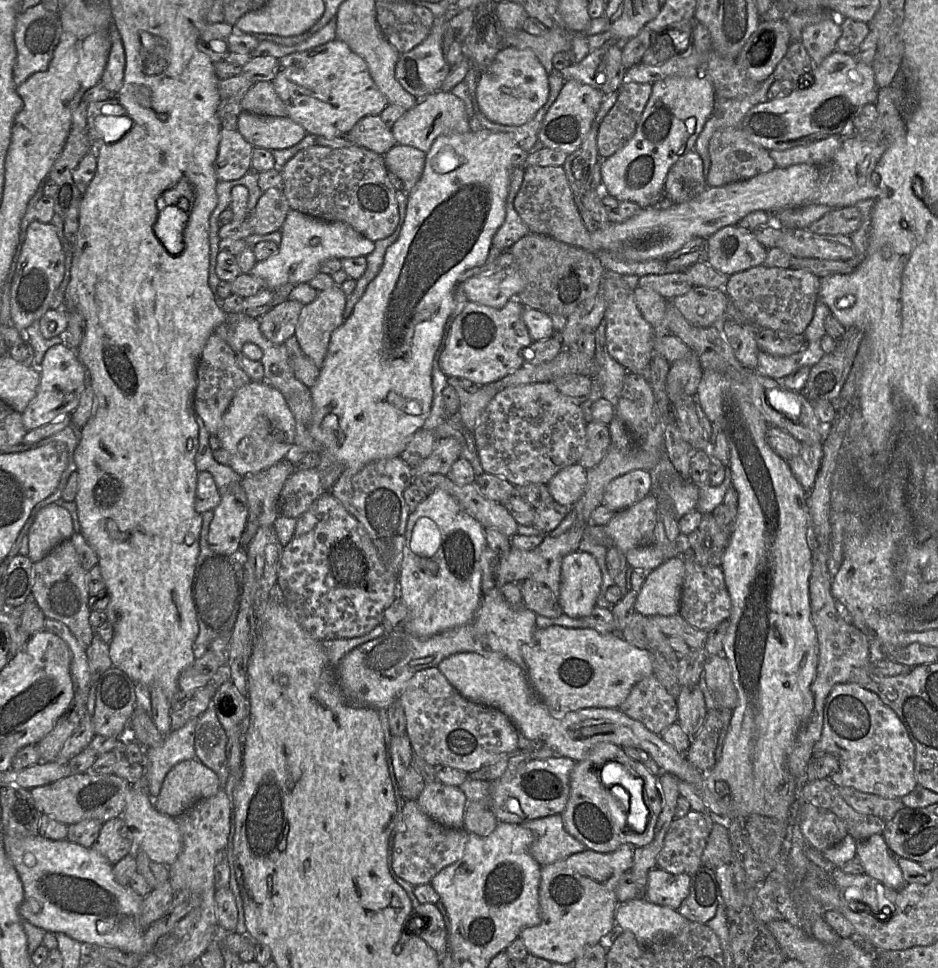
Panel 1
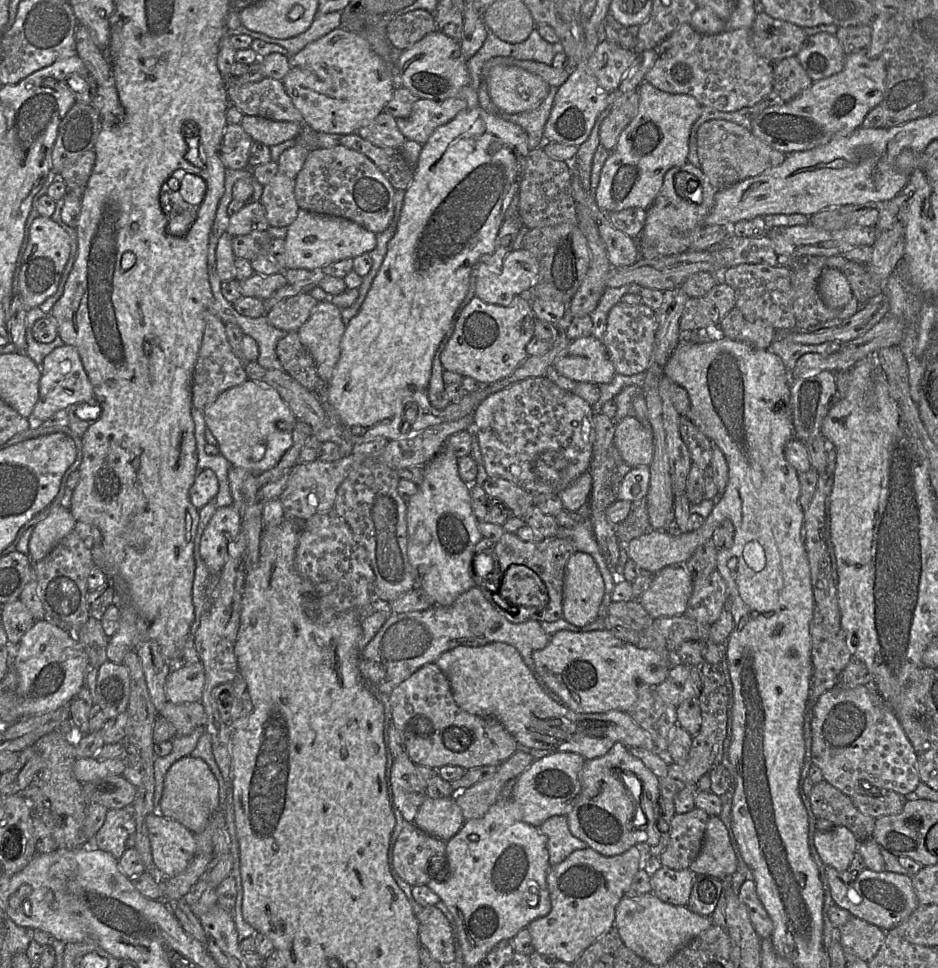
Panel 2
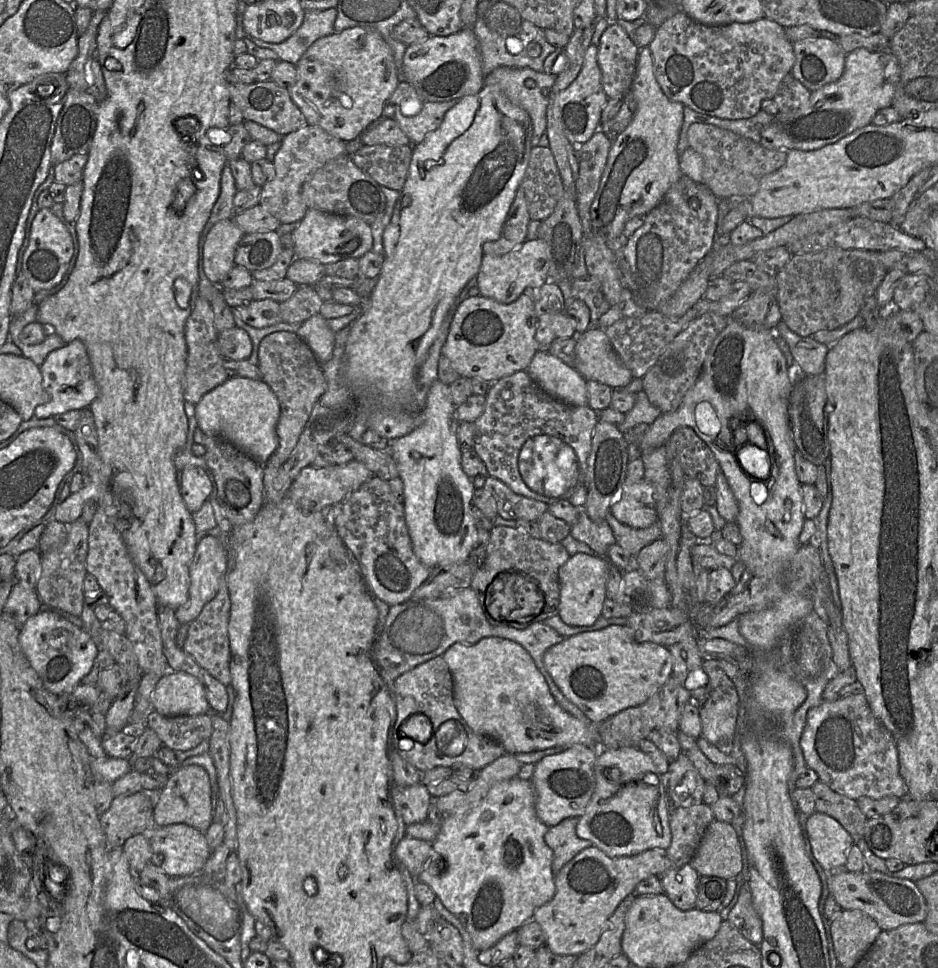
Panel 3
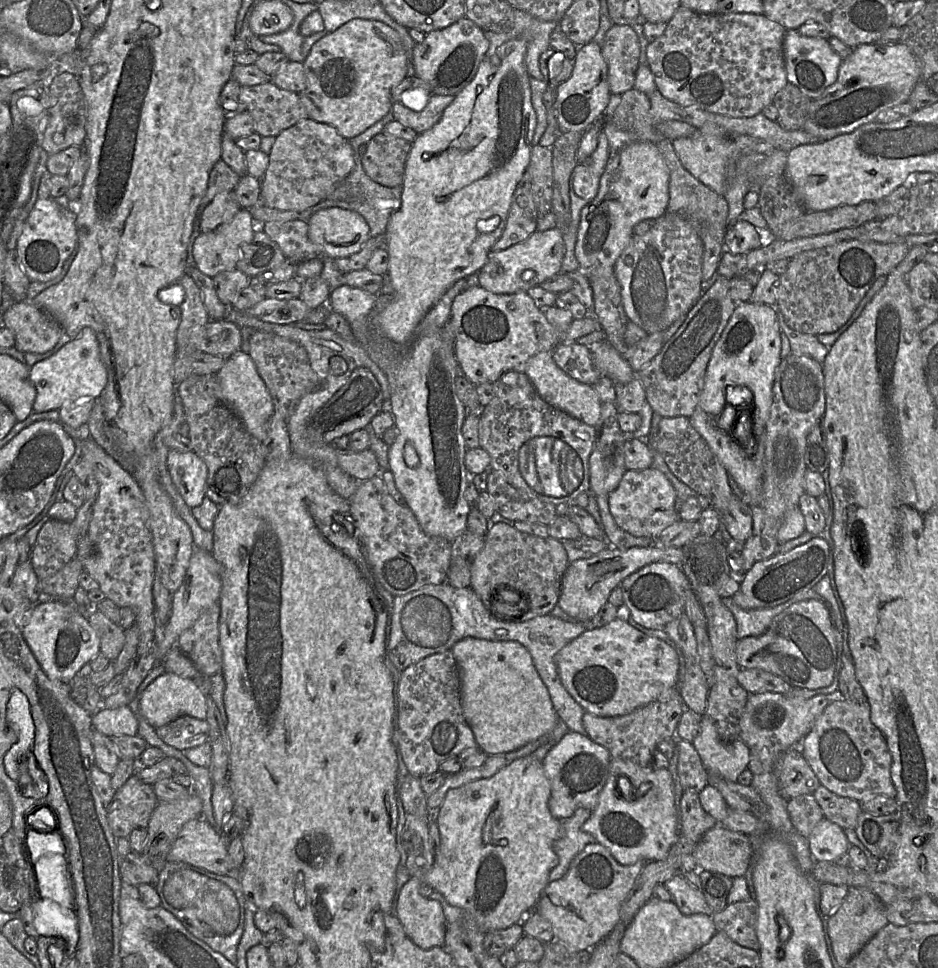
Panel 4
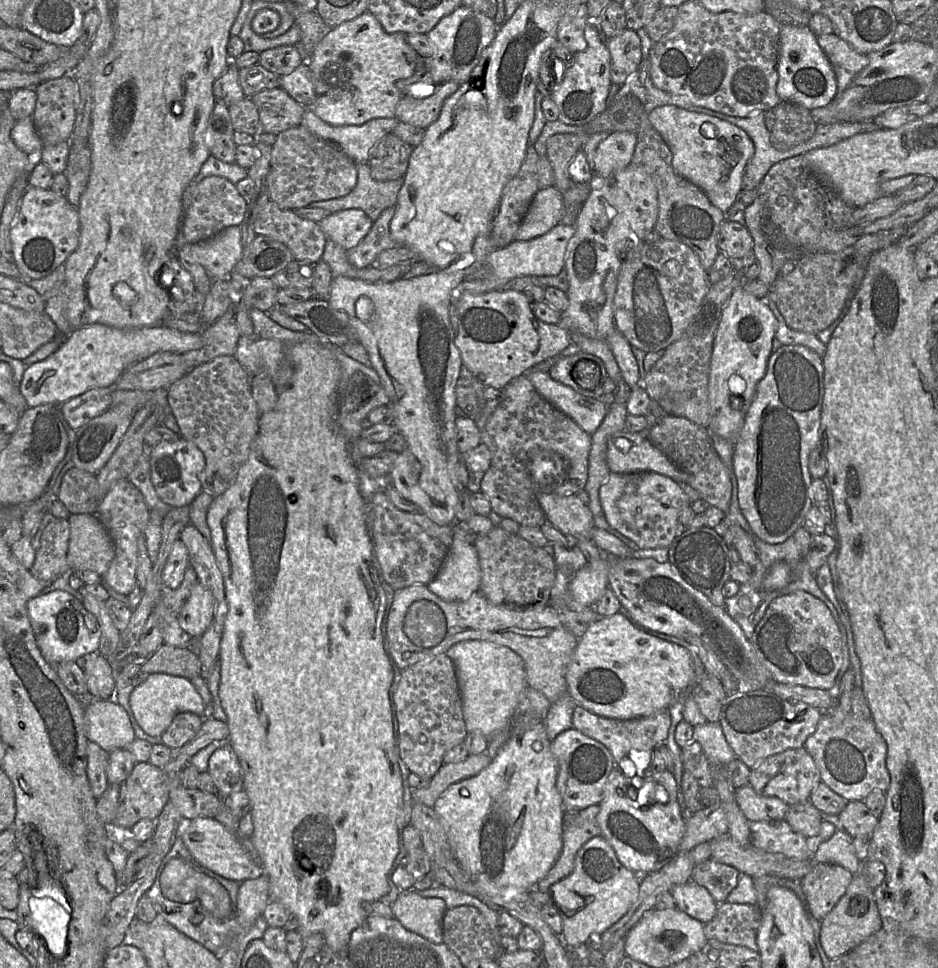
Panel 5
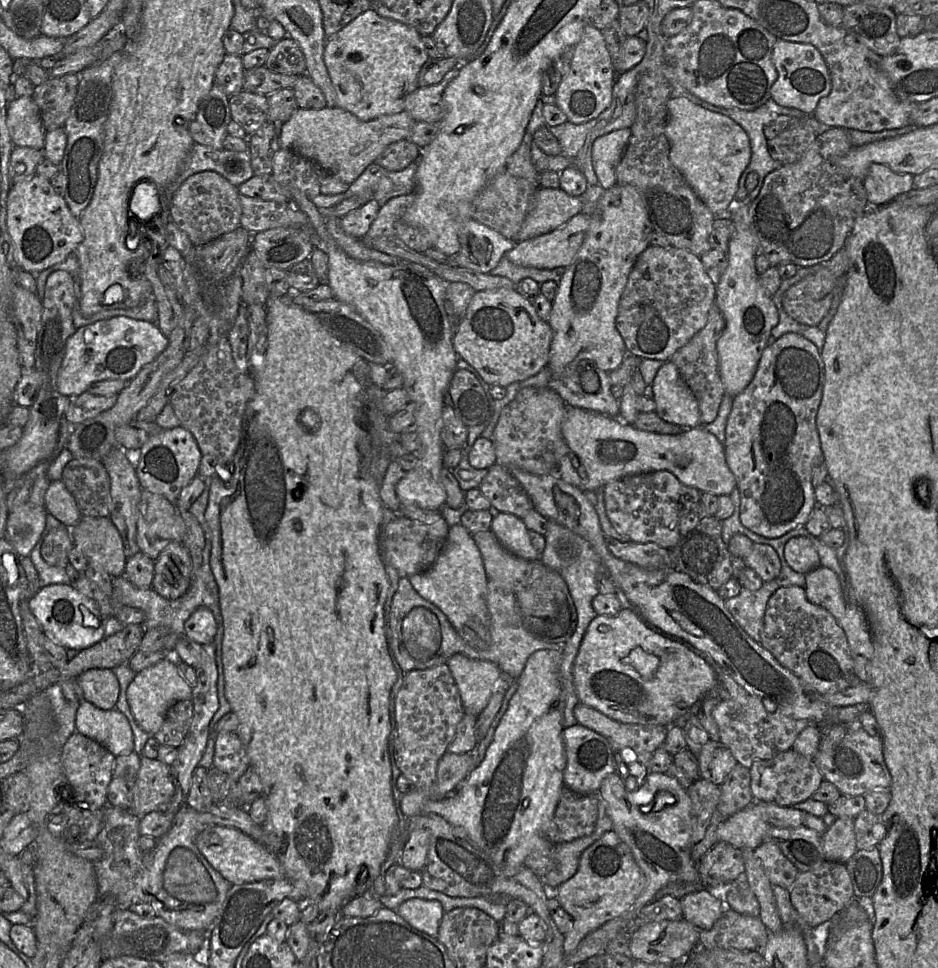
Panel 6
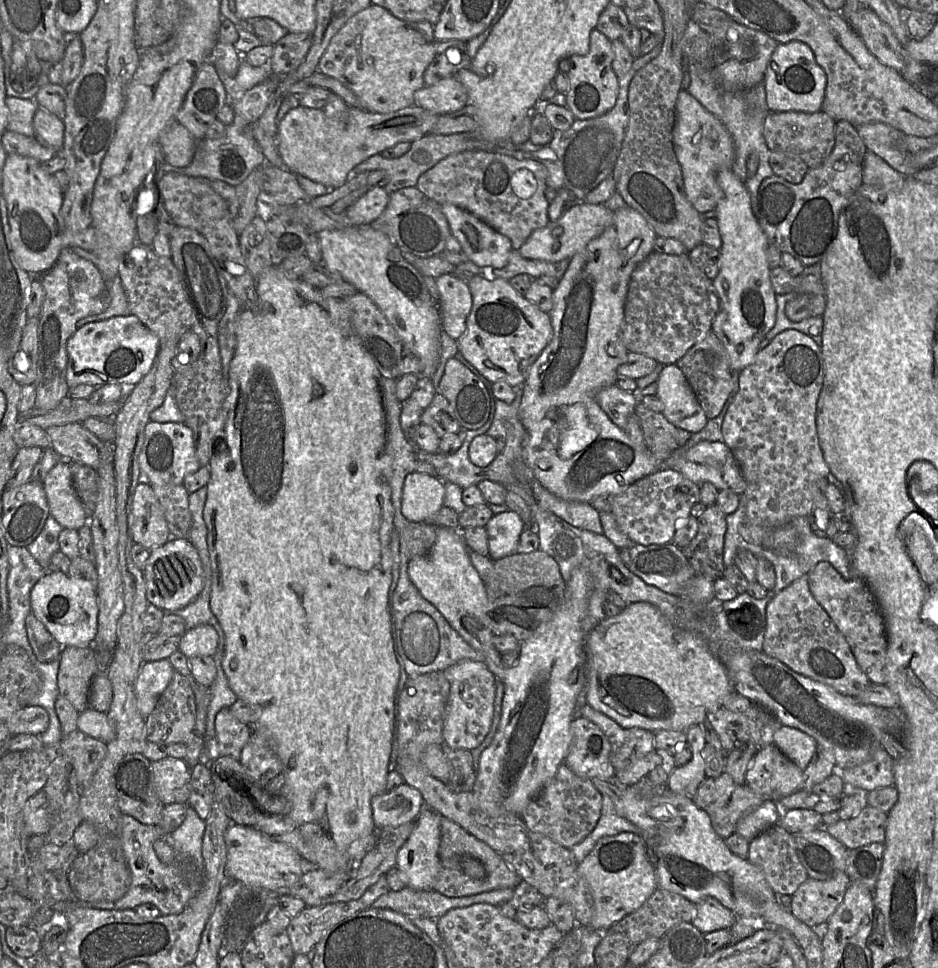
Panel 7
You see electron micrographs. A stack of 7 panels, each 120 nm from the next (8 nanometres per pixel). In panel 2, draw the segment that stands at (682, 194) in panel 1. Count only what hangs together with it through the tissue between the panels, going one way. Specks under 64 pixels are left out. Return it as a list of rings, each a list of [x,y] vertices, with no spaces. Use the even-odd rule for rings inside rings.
[[[686,162],[682,166],[670,168],[664,175],[661,190],[655,201],[646,211],[644,228],[637,238],[639,258],[651,259],[659,256],[668,256],[683,253],[691,249],[691,243],[697,231],[704,227],[703,223],[714,205],[716,190],[711,186],[703,171]],[[687,172],[694,175],[702,187],[702,202],[696,203],[681,198],[675,191],[675,175]]]

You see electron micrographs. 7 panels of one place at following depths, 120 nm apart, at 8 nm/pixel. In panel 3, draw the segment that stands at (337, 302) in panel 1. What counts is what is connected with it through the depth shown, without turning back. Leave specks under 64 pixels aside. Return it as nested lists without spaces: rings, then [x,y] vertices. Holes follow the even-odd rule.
[[[319,313],[303,322],[296,333],[307,343],[320,364],[332,358],[335,332]]]

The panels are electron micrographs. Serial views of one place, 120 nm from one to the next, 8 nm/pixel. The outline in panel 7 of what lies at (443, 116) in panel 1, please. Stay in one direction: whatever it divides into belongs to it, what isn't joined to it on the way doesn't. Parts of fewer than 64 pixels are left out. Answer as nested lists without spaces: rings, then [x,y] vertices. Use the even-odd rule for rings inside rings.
[[[450,77],[432,86],[424,86],[414,94],[414,105],[436,115],[456,112],[469,104],[467,89],[456,77]]]

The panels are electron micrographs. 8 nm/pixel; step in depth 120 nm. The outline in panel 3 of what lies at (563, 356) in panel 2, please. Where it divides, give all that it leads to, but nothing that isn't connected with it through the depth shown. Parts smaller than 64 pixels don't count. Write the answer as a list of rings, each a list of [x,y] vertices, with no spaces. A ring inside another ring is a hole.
[[[589,327],[582,334],[575,334],[574,368],[587,380],[596,380],[611,388],[623,388],[633,379],[631,371],[624,365],[604,332],[605,329]]]

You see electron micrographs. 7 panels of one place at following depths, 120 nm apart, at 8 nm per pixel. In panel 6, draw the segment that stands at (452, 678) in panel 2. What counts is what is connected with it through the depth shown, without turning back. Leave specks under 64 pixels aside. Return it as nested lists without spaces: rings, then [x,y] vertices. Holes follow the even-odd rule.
[[[452,655],[446,662],[457,686],[464,713],[478,717],[487,706],[493,686],[502,671],[487,660]]]

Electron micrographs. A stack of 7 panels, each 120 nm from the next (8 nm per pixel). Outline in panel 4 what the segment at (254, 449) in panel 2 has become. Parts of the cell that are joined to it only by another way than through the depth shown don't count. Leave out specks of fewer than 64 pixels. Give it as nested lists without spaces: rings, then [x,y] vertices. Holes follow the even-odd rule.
[[[238,350],[226,359],[225,365],[216,375],[220,384],[220,400],[241,420],[250,435],[268,442],[268,425],[274,413],[274,403],[250,354]]]

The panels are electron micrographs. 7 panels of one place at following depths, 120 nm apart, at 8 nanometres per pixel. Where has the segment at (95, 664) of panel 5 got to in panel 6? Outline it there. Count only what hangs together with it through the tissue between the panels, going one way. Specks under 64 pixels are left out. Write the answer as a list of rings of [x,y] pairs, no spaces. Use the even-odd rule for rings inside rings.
[[[93,668],[83,672],[76,680],[84,700],[102,710],[116,707],[120,685],[111,669]]]

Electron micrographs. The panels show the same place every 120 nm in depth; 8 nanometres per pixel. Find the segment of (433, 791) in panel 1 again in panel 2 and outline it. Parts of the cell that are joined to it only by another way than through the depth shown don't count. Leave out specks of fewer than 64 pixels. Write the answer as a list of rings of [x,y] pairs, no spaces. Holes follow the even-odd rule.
[[[455,796],[433,799],[426,797],[413,823],[425,833],[448,841],[466,820]]]

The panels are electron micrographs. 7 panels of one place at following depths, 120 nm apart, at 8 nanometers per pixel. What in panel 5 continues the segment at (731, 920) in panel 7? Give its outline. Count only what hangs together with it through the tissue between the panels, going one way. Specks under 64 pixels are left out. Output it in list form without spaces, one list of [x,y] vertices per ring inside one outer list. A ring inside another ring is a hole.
[[[694,881],[677,885],[670,892],[679,910],[703,924],[716,915],[719,904],[704,887]]]

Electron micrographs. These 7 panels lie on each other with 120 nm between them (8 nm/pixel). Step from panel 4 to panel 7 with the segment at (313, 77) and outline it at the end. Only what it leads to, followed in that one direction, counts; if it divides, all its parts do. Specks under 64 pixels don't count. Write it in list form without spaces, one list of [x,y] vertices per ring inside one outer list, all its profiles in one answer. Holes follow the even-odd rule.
[[[371,4],[336,33],[317,70],[348,87],[364,110],[388,114],[414,105],[415,92],[425,86],[424,72],[437,55],[436,42],[433,24],[406,22]]]

